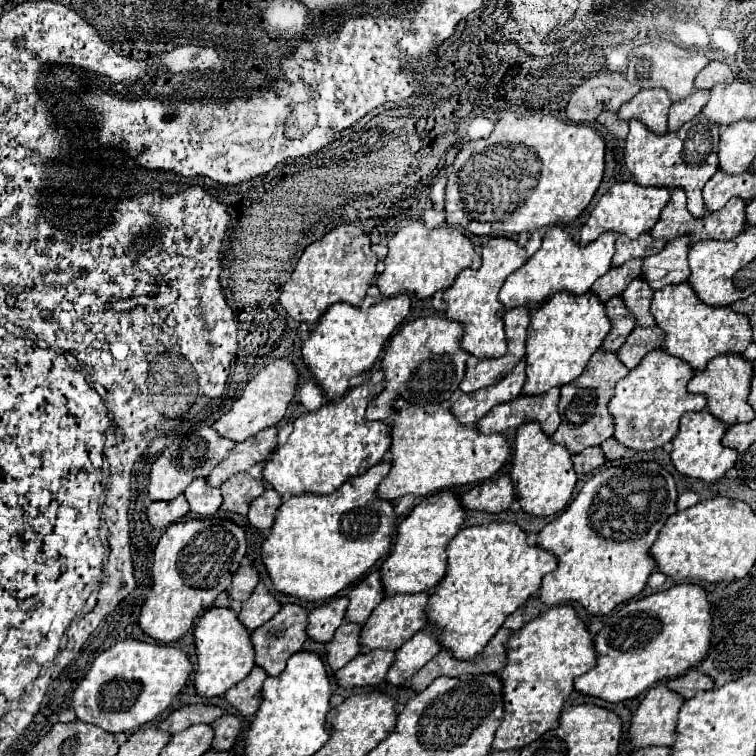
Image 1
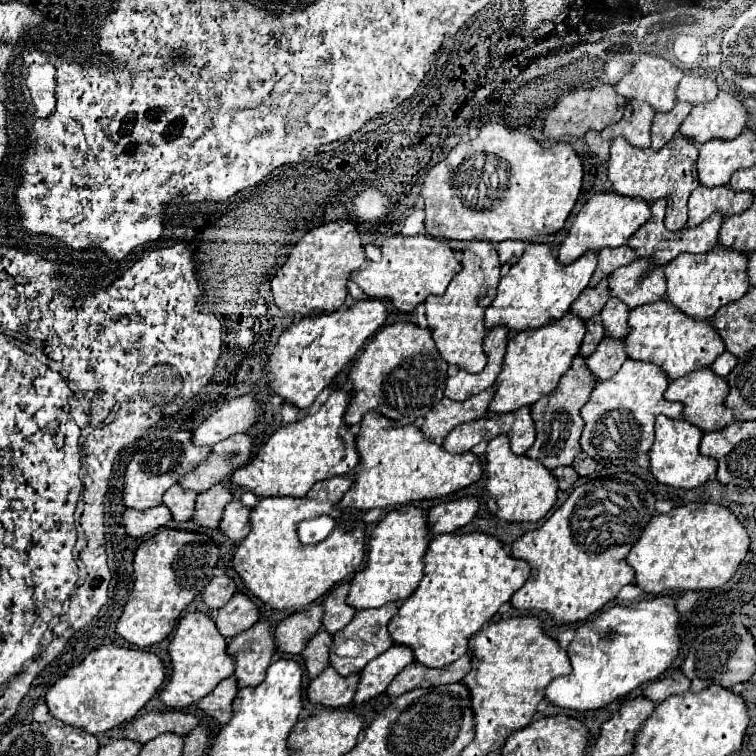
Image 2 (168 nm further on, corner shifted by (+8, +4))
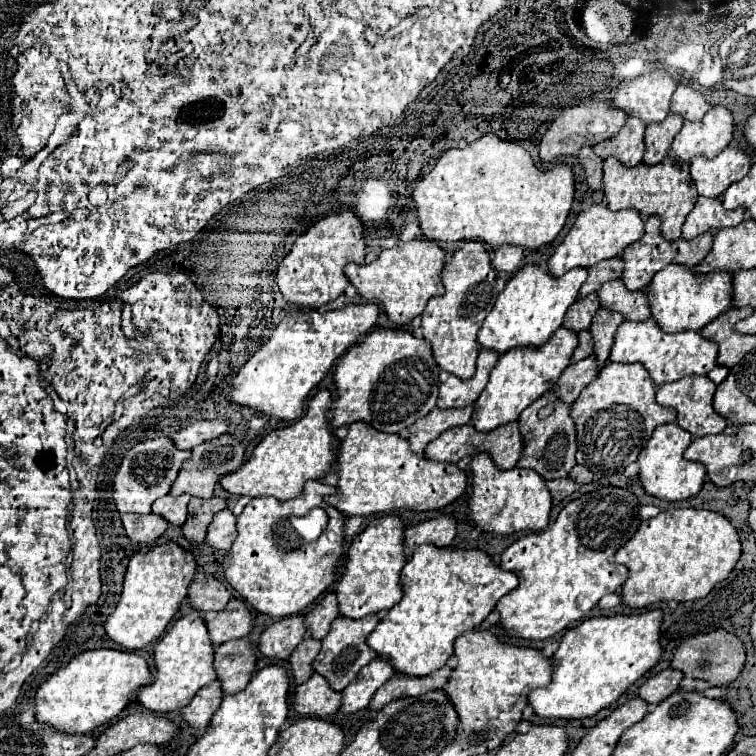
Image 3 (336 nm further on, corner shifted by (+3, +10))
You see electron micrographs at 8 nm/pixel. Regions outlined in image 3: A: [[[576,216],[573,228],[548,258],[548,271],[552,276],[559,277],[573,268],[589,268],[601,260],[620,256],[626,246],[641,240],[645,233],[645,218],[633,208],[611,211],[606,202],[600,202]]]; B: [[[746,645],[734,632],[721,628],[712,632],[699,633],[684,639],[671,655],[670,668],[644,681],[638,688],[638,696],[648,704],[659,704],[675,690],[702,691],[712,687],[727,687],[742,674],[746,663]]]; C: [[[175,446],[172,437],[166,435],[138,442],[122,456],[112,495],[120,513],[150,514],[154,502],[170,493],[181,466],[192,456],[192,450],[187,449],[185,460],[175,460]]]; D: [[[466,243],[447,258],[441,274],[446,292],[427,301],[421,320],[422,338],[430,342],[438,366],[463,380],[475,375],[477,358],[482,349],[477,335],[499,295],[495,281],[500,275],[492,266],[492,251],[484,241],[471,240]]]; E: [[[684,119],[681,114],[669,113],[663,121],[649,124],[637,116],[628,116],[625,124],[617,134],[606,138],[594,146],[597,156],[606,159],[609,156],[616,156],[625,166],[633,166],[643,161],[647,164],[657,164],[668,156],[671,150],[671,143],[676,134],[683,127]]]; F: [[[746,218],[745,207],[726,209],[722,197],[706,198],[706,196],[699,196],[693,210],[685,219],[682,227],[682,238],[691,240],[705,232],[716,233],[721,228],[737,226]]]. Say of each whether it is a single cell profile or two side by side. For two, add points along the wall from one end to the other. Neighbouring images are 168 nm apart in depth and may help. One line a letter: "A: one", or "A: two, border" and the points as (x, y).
A: one
B: two, border (670, 668), (677, 669), (683, 675), (679, 685), (680, 688)
C: one
D: one
E: two, border (647, 125), (643, 135), (645, 149), (642, 160)
F: one

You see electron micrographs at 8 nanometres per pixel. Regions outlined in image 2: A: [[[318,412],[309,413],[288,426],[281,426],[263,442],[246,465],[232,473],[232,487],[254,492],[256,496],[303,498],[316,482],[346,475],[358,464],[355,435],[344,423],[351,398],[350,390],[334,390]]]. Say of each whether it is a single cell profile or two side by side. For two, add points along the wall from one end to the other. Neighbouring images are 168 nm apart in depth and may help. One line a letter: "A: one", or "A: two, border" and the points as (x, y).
A: one

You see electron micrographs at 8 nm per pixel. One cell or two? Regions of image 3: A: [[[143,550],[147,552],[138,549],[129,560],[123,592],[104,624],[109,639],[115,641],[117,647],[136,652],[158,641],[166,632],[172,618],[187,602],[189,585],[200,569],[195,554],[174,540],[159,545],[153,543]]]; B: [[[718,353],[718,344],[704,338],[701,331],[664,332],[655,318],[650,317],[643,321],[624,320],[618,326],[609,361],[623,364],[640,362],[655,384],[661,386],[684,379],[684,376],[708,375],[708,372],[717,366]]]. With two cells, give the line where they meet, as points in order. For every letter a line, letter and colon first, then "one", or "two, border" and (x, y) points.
A: one
B: one

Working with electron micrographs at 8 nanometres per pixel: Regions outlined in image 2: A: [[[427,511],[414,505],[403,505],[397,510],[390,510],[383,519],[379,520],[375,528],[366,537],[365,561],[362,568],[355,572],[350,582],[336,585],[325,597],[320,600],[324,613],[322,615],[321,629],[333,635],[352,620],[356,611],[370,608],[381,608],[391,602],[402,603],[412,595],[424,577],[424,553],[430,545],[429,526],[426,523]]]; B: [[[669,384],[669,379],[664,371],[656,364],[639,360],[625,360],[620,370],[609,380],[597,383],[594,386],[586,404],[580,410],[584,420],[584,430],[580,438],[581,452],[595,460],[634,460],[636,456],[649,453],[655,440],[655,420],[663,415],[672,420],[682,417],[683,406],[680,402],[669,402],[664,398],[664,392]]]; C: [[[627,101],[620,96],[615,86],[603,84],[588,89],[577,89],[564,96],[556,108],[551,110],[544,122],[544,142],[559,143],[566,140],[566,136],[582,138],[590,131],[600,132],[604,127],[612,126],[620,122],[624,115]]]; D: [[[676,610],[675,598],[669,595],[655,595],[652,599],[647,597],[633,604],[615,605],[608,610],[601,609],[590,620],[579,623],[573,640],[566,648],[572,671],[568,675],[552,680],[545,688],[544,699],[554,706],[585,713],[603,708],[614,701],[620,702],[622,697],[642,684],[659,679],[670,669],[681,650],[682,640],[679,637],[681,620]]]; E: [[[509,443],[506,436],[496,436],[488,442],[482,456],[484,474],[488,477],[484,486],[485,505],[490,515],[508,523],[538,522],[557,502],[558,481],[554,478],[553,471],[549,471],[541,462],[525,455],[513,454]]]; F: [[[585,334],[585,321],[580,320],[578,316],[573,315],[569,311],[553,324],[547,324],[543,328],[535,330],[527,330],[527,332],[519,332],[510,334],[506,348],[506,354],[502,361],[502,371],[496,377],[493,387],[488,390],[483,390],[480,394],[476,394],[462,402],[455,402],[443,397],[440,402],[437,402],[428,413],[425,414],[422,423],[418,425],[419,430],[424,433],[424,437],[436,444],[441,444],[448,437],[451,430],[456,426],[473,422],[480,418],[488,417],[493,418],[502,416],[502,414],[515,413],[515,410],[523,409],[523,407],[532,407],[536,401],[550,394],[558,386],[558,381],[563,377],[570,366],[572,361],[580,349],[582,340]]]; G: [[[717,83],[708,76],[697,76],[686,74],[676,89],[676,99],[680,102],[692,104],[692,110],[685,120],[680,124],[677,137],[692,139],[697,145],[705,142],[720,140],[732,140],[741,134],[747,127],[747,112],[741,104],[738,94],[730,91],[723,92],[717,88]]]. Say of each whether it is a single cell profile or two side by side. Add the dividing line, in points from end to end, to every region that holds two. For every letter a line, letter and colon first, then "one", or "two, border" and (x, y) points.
A: two, border (349, 582), (345, 601), (357, 610)
B: one
C: one
D: one
E: one
F: two, border (493, 387), (494, 391), (491, 400), (487, 404), (485, 416)
G: two, border (718, 90), (717, 94), (710, 101), (693, 105)

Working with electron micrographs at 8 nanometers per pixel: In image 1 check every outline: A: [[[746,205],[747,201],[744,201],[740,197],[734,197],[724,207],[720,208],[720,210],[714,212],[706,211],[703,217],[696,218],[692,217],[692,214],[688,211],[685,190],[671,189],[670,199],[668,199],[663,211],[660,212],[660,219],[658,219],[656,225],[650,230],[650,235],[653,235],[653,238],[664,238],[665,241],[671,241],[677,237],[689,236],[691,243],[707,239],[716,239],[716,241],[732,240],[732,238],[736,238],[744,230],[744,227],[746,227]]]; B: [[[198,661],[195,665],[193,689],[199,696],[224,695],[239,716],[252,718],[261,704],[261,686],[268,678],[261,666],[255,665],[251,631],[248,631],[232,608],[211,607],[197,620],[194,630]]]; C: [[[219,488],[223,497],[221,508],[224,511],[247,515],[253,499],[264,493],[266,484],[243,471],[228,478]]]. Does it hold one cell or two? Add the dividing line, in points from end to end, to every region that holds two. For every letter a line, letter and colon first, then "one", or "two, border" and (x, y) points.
A: one
B: two, border (255, 665), (246, 677), (235, 683), (224, 695)
C: one

